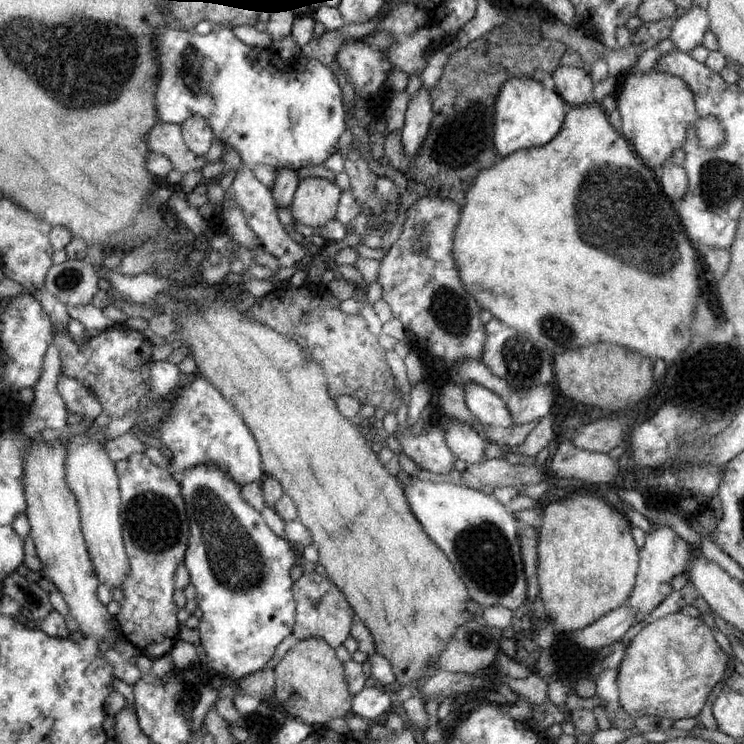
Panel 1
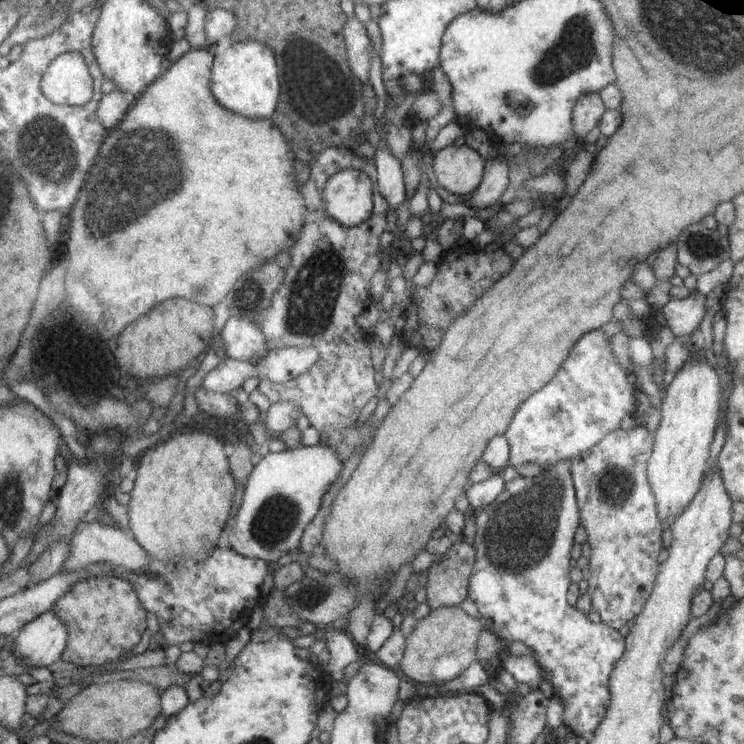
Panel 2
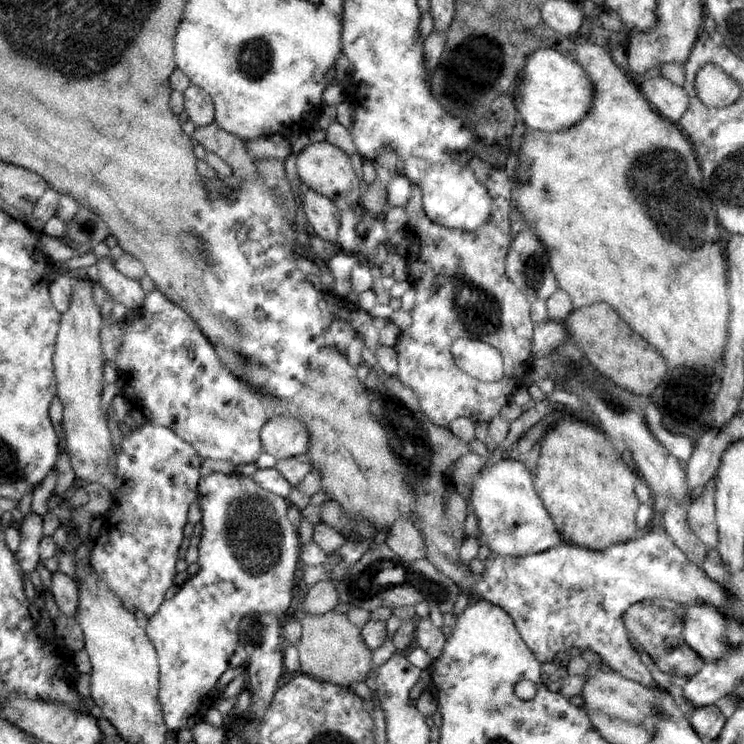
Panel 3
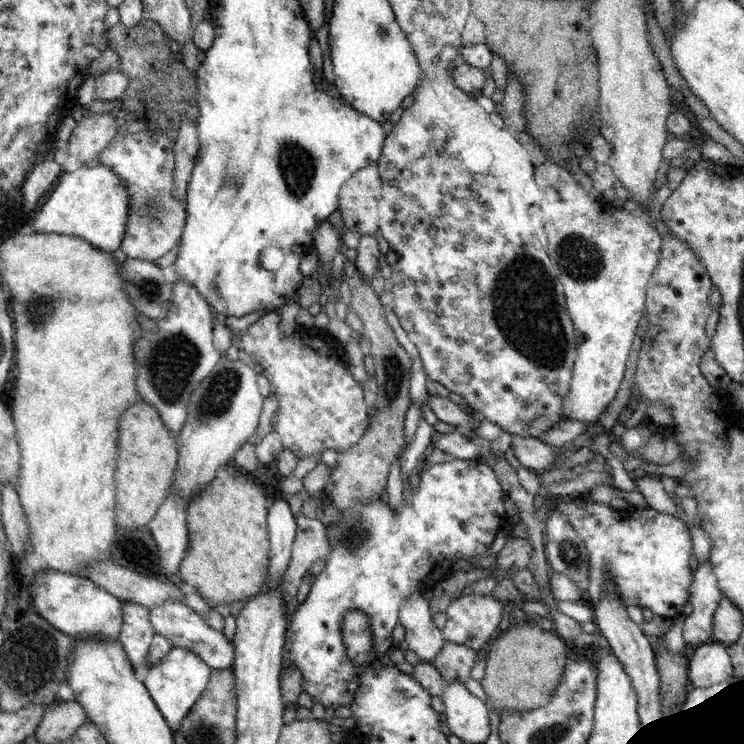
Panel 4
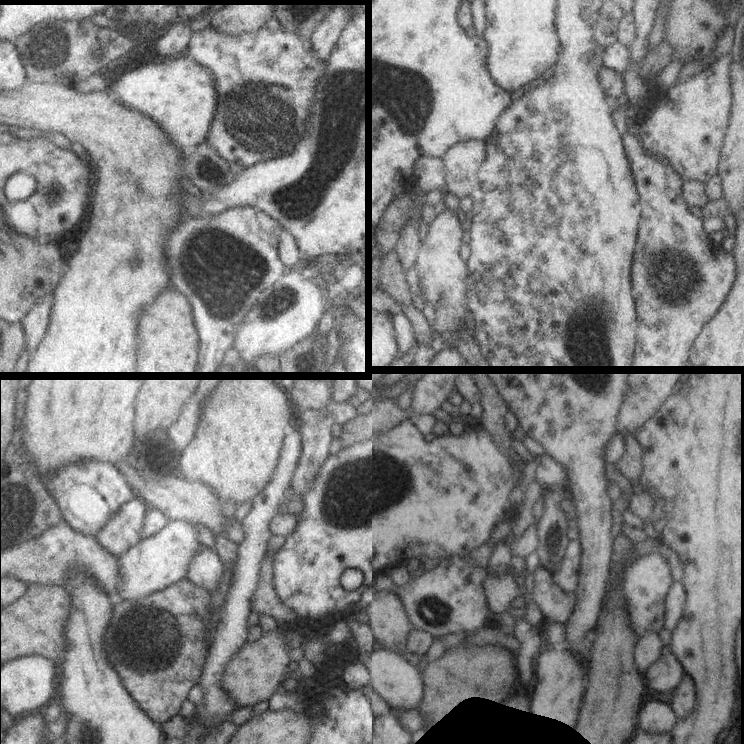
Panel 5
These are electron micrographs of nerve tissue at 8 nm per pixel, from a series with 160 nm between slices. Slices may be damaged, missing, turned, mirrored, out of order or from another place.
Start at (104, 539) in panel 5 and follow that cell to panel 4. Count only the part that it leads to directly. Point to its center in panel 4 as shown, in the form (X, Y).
(136, 634)

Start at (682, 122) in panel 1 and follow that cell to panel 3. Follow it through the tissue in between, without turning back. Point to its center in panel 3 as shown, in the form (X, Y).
(670, 41)

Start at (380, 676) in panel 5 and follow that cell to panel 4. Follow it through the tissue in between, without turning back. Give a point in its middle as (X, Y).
(466, 715)

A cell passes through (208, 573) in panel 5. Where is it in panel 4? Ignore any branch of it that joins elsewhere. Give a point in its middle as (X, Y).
(175, 622)

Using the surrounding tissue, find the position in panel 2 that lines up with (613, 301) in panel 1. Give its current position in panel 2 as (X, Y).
(165, 252)

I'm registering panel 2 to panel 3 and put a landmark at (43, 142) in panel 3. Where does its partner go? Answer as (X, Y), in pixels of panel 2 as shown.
(740, 165)

